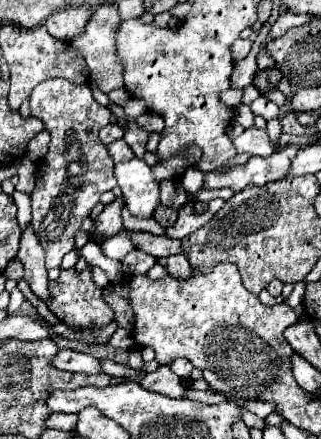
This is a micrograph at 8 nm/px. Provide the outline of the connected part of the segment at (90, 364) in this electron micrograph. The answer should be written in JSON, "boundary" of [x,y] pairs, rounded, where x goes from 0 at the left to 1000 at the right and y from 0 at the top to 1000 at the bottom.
{"boundary":[[[184,793],[184,802],[159,820],[159,834],[165,838],[184,838],[184,843],[259,847],[259,852],[315,847],[302,815],[290,815],[283,806],[259,806],[259,802],[240,802],[240,797],[215,797],[215,793]]]}

